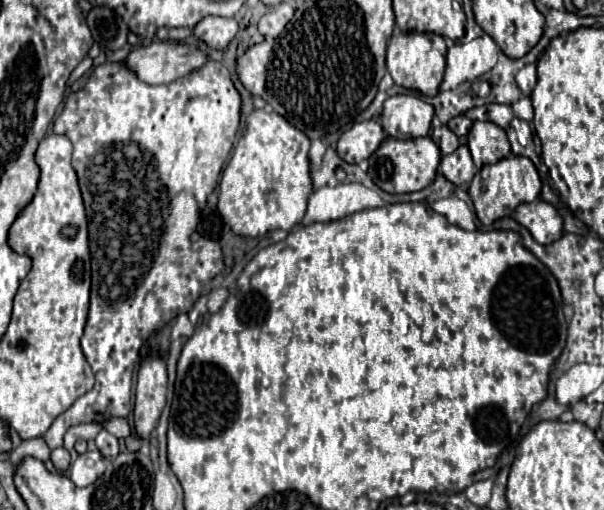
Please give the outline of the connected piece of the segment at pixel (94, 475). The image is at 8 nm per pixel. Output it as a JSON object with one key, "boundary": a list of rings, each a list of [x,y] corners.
{"boundary":[[[89,450],[81,454],[73,464],[71,464],[71,480],[75,486],[89,486],[93,484],[101,474],[105,472],[105,458],[101,456],[99,450]]]}

